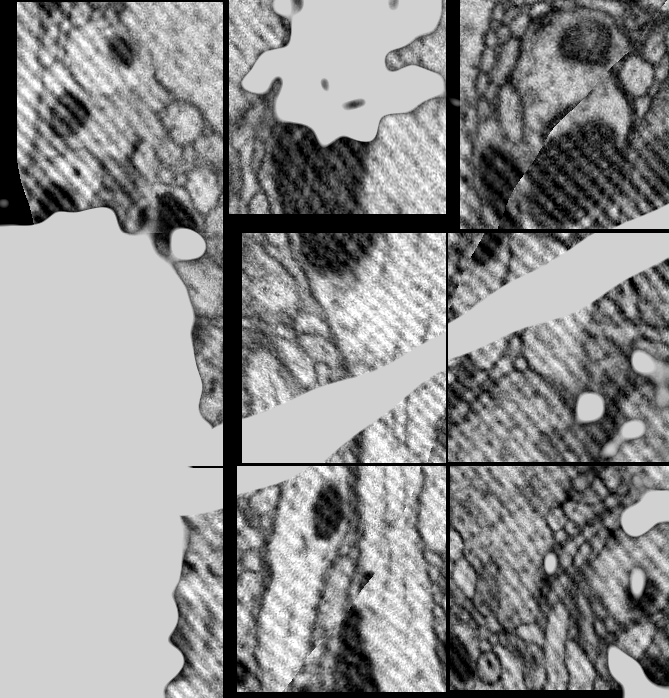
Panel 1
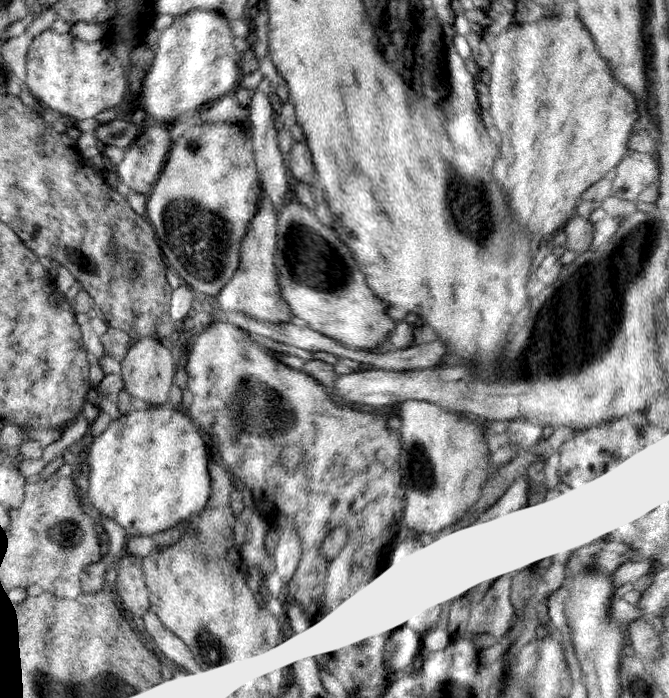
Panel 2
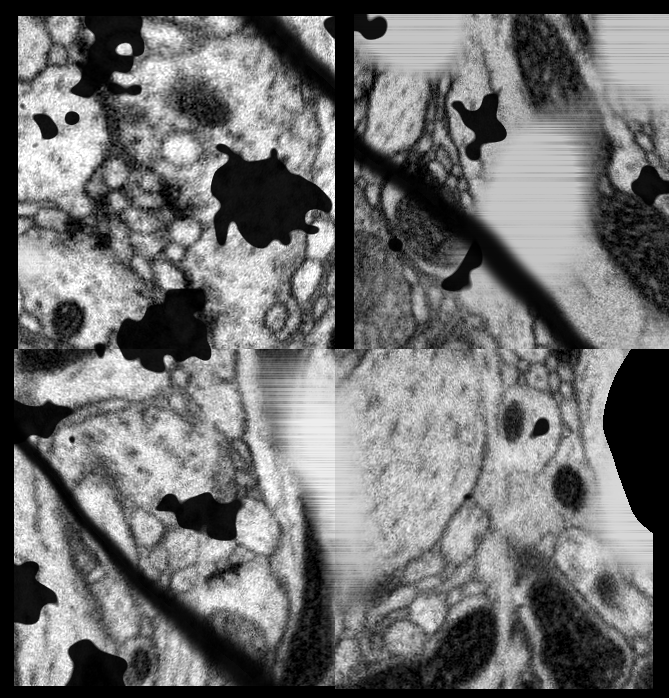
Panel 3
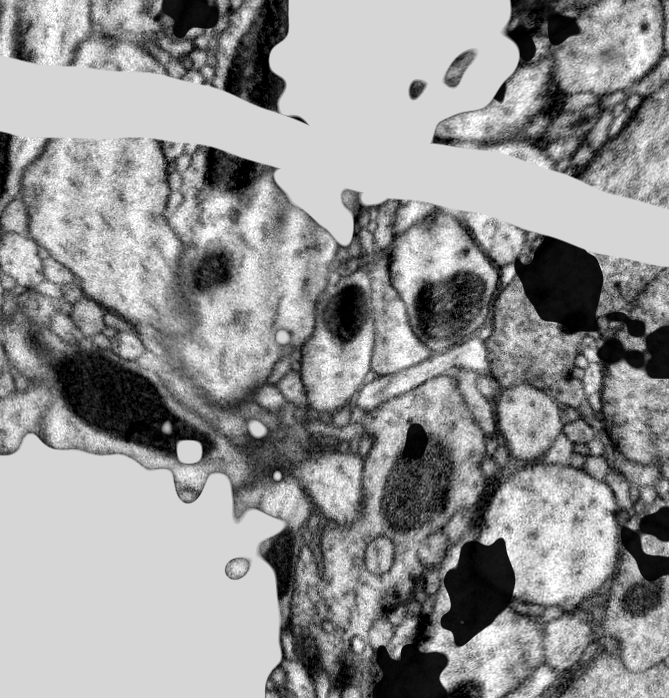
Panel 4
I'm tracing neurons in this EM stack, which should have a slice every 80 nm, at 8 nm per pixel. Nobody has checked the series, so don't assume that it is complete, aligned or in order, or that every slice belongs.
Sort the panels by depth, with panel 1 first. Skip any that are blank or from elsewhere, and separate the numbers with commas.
1, 3, 2, 4

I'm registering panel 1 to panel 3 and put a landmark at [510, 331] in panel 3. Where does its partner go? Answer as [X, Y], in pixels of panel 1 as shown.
[549, 341]

